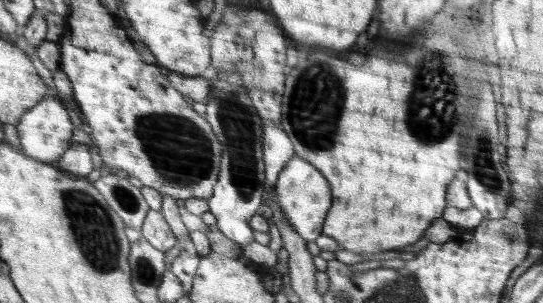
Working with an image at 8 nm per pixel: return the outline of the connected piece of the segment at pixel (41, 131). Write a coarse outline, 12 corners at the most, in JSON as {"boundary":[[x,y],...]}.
{"boundary":[[51,94],[17,125],[24,151],[56,163],[75,145],[71,112]]}

